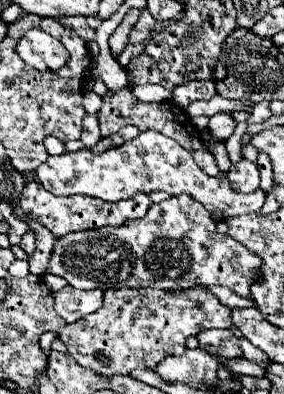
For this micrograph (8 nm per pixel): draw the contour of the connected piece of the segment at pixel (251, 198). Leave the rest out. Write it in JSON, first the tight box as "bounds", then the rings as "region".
{"bounds":[36,130,266,218],"region":[[[156,130],[140,132],[134,140],[110,148],[102,154],[84,148],[78,152],[48,156],[48,160],[36,170],[36,174],[40,184],[56,196],[86,194],[102,198],[106,202],[118,202],[134,198],[136,194],[152,194],[164,190],[170,196],[190,194],[194,200],[204,204],[210,214],[224,210],[226,218],[258,212],[266,200],[266,192],[260,188],[252,194],[236,194],[234,190],[230,190],[226,176],[208,176],[178,142]]]}

